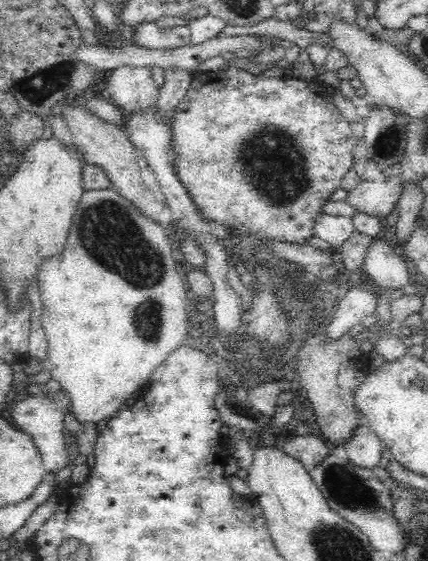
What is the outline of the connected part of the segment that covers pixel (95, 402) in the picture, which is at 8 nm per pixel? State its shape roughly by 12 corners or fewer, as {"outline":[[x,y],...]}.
{"outline":[[80,199],[37,283],[47,369],[81,424],[188,333],[167,230]]}

